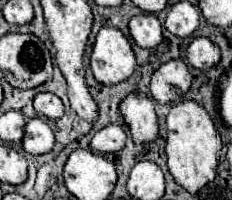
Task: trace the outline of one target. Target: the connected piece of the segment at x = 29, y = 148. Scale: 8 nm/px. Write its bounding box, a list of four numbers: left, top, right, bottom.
[22,118,54,154]

